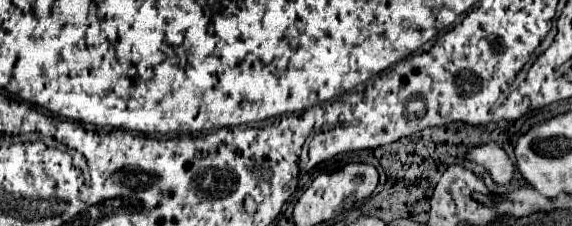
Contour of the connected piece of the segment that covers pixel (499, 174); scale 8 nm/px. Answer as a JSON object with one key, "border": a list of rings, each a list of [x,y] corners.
{"border":[[[484,143],[478,147],[470,147],[464,153],[464,161],[472,161],[472,163],[486,167],[494,175],[496,183],[508,183],[514,173],[514,165],[510,157],[496,143]]]}

